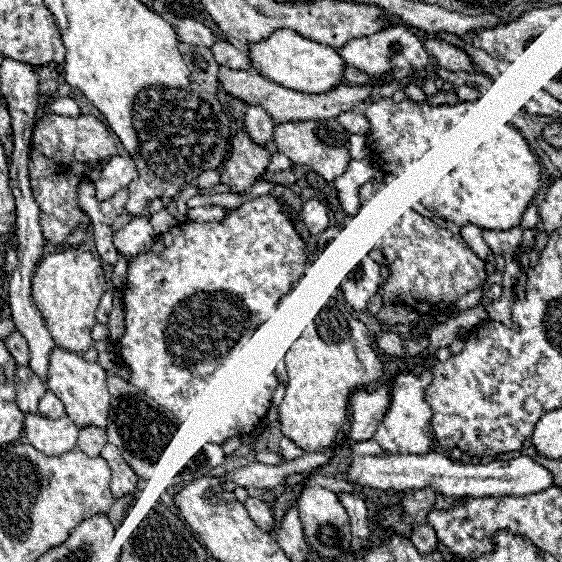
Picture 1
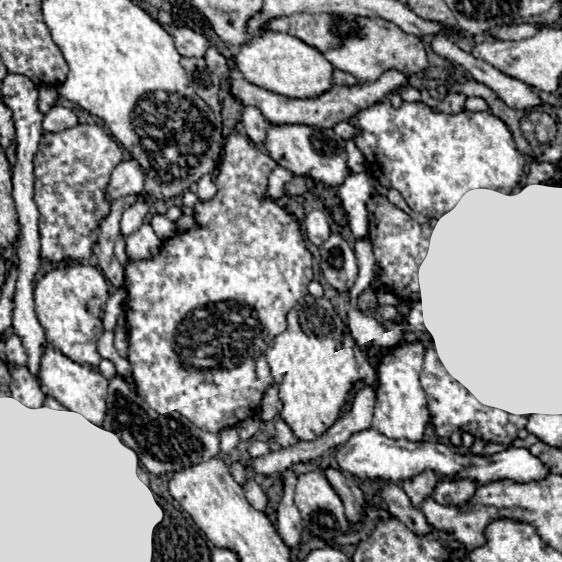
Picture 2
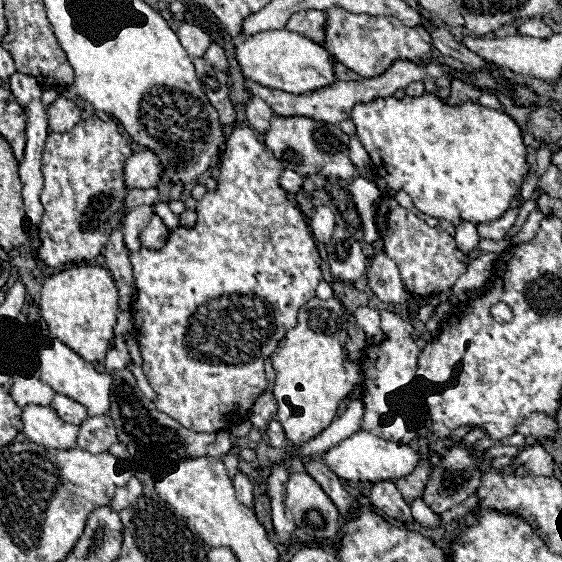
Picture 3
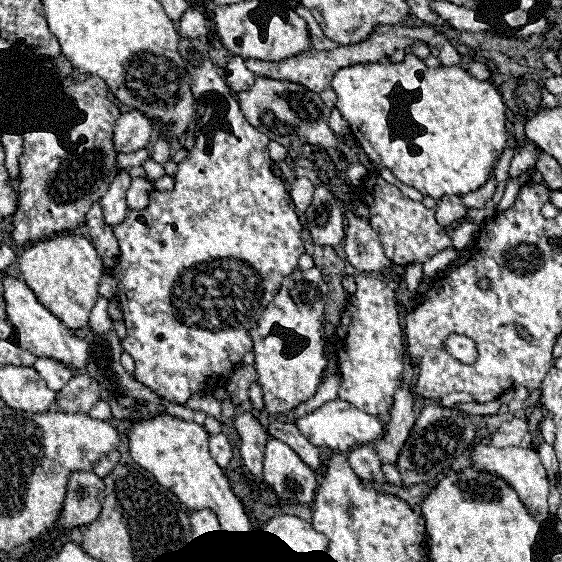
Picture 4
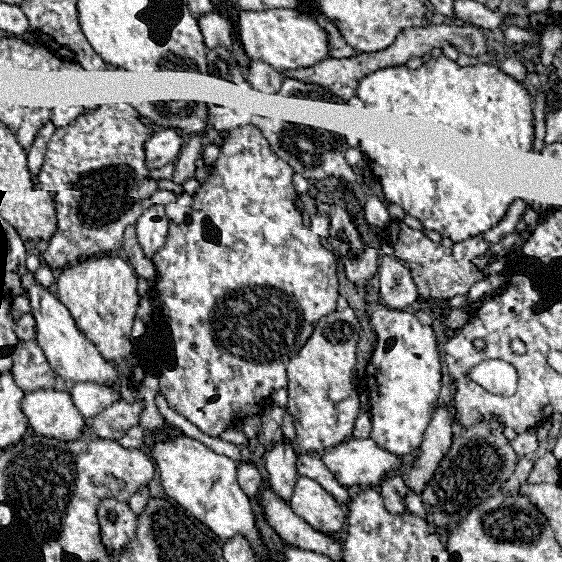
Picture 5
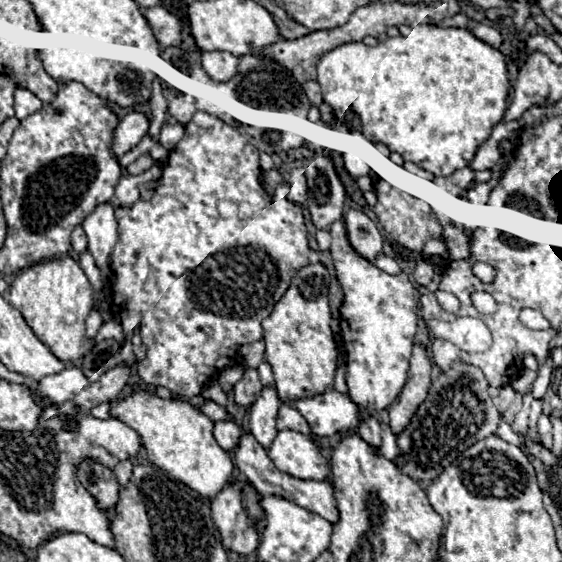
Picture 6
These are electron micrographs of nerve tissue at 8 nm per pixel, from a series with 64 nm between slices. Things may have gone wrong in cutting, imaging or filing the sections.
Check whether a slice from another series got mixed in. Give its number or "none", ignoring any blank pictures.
none

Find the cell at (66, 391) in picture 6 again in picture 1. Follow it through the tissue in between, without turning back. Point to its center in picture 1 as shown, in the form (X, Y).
(50, 406)

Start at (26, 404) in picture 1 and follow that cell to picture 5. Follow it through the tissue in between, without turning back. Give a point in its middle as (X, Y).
(30, 369)

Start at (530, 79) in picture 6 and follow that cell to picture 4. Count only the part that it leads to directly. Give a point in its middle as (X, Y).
(559, 130)

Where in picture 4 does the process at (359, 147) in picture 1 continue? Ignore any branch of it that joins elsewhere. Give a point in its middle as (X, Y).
(337, 124)

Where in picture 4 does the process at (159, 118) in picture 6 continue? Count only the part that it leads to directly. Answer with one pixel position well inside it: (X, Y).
(161, 153)

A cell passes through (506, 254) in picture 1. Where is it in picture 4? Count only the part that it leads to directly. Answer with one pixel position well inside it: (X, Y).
(484, 193)

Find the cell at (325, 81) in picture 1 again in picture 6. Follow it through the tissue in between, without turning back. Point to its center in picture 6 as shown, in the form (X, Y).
(229, 23)

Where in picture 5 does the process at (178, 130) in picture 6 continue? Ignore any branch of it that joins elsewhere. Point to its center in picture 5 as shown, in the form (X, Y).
(211, 153)

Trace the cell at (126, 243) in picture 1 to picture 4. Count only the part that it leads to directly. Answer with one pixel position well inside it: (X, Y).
(137, 196)

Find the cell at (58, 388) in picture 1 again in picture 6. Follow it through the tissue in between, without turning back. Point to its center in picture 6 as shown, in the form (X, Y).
(15, 346)

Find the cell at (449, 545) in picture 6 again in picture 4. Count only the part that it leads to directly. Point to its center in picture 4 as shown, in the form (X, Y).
(485, 547)

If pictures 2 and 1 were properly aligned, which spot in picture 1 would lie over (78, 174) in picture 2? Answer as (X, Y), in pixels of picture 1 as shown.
(75, 162)

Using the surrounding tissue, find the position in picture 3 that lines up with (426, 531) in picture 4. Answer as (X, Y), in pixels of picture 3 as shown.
(448, 561)

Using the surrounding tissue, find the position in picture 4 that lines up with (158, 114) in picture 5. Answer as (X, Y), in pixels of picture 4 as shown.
(135, 89)

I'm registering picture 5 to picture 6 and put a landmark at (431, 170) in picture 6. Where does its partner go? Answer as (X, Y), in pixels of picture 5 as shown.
(446, 239)

